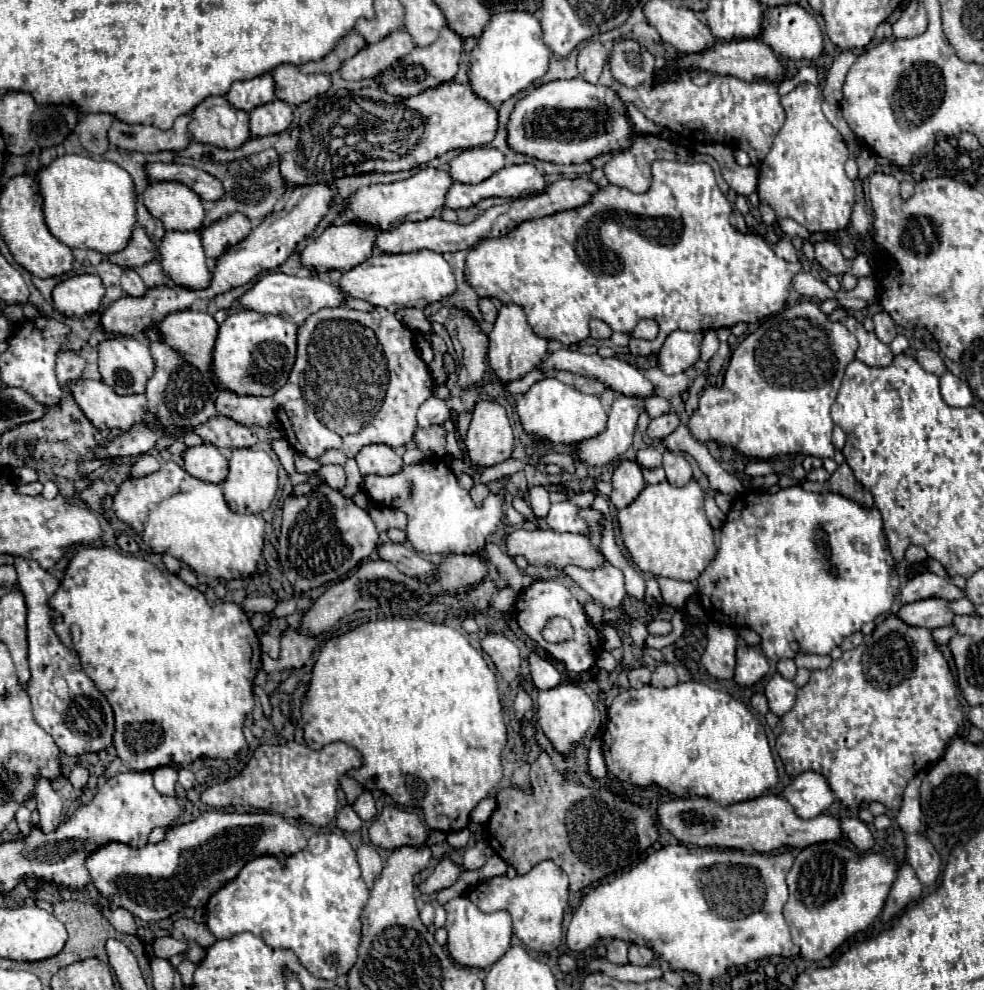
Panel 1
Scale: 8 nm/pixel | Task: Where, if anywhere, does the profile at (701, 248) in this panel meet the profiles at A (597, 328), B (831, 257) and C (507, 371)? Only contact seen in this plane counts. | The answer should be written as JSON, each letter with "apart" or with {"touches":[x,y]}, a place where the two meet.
{"A":{"touches":[602,321]},"B":"apart","C":{"touches":[527,321]}}

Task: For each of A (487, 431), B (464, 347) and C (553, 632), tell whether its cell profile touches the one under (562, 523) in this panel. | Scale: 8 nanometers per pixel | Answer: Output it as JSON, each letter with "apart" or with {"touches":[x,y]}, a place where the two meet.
{"A":"apart","B":"apart","C":"apart"}

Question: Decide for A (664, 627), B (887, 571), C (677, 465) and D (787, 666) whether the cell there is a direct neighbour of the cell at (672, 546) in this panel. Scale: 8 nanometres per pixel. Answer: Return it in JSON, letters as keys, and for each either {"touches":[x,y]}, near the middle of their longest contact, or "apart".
{"A":"apart","B":{"touches":[710,562]},"C":{"touches":[677,486]},"D":"apart"}

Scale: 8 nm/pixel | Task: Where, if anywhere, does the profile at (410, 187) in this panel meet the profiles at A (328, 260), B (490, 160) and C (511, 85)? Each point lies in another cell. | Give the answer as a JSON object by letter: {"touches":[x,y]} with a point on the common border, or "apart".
{"A":{"touches":[364,222]},"B":{"touches":[450,175]},"C":"apart"}

